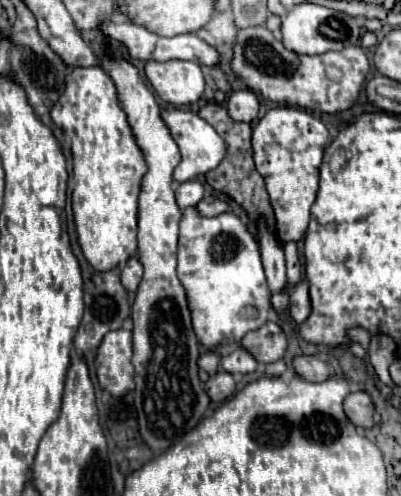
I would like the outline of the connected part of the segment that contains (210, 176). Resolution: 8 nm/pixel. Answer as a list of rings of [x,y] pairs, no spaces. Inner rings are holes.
[[[210,102],[210,104],[206,104],[204,108],[200,108],[200,110],[198,110],[198,116],[204,118],[208,124],[212,124],[214,130],[216,130],[216,132],[224,138],[224,142],[226,142],[226,154],[224,154],[220,166],[216,166],[214,170],[210,170],[210,172],[206,174],[206,182],[208,182],[214,190],[218,190],[218,192],[230,196],[236,204],[240,204],[240,206],[246,210],[248,218],[250,218],[254,224],[258,224],[258,220],[264,220],[268,232],[276,234],[276,220],[274,220],[274,212],[272,212],[272,206],[270,206],[270,200],[268,200],[268,192],[266,192],[266,188],[264,188],[264,178],[256,172],[254,160],[252,160],[252,146],[250,146],[252,128],[250,128],[250,124],[234,122],[234,120],[228,116],[226,108],[224,108],[222,104],[216,104],[216,102]]]

